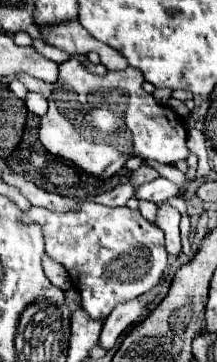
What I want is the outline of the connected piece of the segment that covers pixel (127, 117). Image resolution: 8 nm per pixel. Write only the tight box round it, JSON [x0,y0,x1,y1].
[16,57,190,179]

